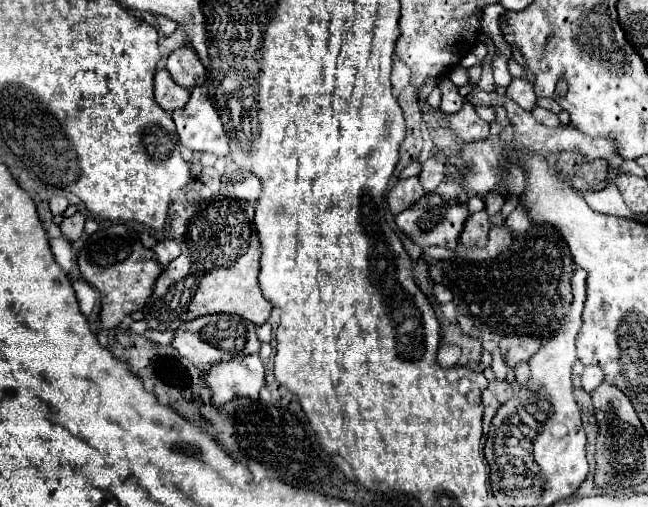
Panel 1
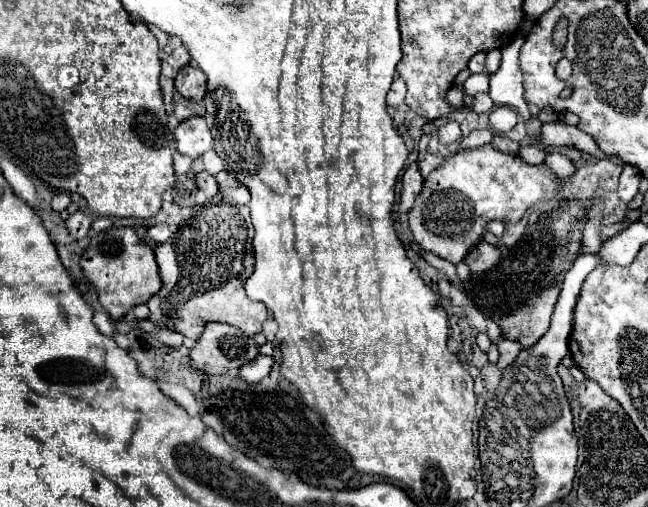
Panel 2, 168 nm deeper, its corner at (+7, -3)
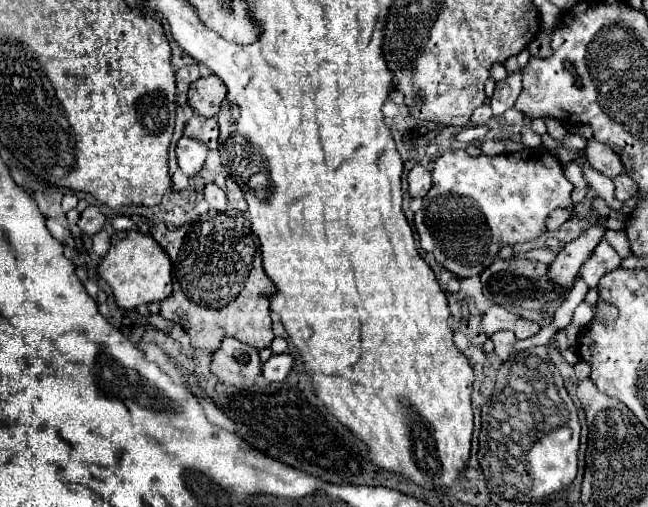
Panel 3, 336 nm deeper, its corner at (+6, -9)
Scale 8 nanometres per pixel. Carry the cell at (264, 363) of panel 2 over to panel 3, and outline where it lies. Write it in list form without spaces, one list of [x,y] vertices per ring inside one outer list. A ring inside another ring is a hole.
[[[289,353],[273,355],[267,363],[263,363],[263,377],[269,381],[283,381],[293,367],[293,357]]]

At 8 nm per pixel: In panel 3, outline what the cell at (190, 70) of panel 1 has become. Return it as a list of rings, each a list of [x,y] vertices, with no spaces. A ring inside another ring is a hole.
[[[207,77],[197,79],[189,87],[189,107],[203,115],[203,117],[215,117],[219,113],[219,107],[227,95],[227,87],[219,77]]]

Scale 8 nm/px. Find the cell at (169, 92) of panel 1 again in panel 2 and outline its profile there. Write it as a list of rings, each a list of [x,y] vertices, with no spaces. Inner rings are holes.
[[[174,95],[172,99],[172,113],[178,121],[184,121],[186,117],[194,117],[194,115],[204,115],[204,105],[196,103],[196,101],[188,101],[186,97],[180,97],[180,95]]]

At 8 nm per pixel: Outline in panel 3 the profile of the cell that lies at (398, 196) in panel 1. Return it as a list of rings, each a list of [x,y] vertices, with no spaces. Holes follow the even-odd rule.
[[[417,163],[409,171],[407,179],[409,179],[409,193],[411,193],[411,197],[425,197],[429,193],[429,189],[431,189],[431,171],[427,167]]]

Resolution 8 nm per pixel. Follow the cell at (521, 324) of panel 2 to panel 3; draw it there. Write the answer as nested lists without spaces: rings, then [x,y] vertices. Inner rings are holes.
[[[599,221],[591,223],[583,235],[579,235],[559,251],[557,259],[549,265],[549,277],[563,289],[571,287],[575,275],[579,273],[579,267],[589,259],[593,249],[599,245],[603,233],[605,227]]]

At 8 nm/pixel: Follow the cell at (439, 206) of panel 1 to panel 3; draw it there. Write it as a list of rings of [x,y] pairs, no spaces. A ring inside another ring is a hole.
[[[463,149],[447,151],[433,163],[433,187],[423,197],[421,209],[415,213],[415,227],[421,239],[421,249],[431,251],[435,259],[455,277],[481,275],[493,263],[499,249],[505,245],[527,243],[545,231],[545,221],[553,209],[573,209],[573,183],[563,175],[561,161],[549,149],[521,149],[495,157],[471,157]]]

